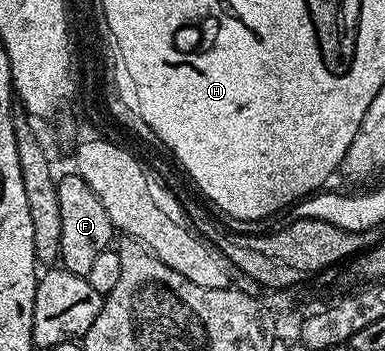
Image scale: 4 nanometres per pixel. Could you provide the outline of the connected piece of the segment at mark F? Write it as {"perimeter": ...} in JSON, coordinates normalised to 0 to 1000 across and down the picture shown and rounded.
{"perimeter":[[[177,490],[166,507],[151,510],[148,581],[158,581],[153,746],[161,766],[223,786],[249,729],[291,698],[294,647],[283,604],[273,604],[262,570],[252,570],[242,536],[231,536],[231,524],[221,524],[221,513],[210,513],[210,501],[192,490]]]}

